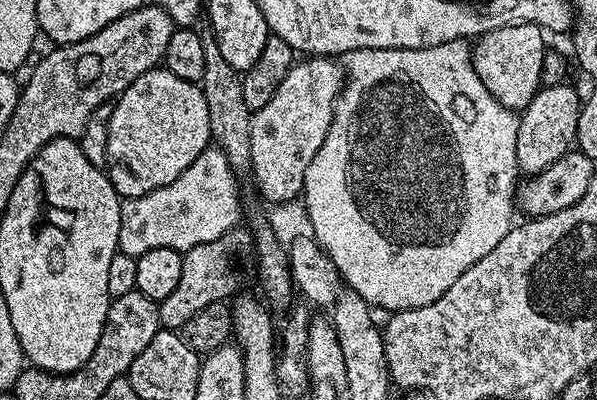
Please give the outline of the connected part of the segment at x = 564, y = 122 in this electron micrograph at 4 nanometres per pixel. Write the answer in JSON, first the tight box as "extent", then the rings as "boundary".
{"extent":[517,82,581,176],"boundary":[[[567,82],[557,85],[540,87],[539,93],[529,102],[529,106],[522,109],[517,126],[517,162],[520,173],[527,176],[536,176],[541,170],[553,166],[557,158],[561,158],[565,153],[572,151],[577,134],[577,122],[579,121],[579,110],[581,107],[581,92],[575,88],[570,88]]]}

